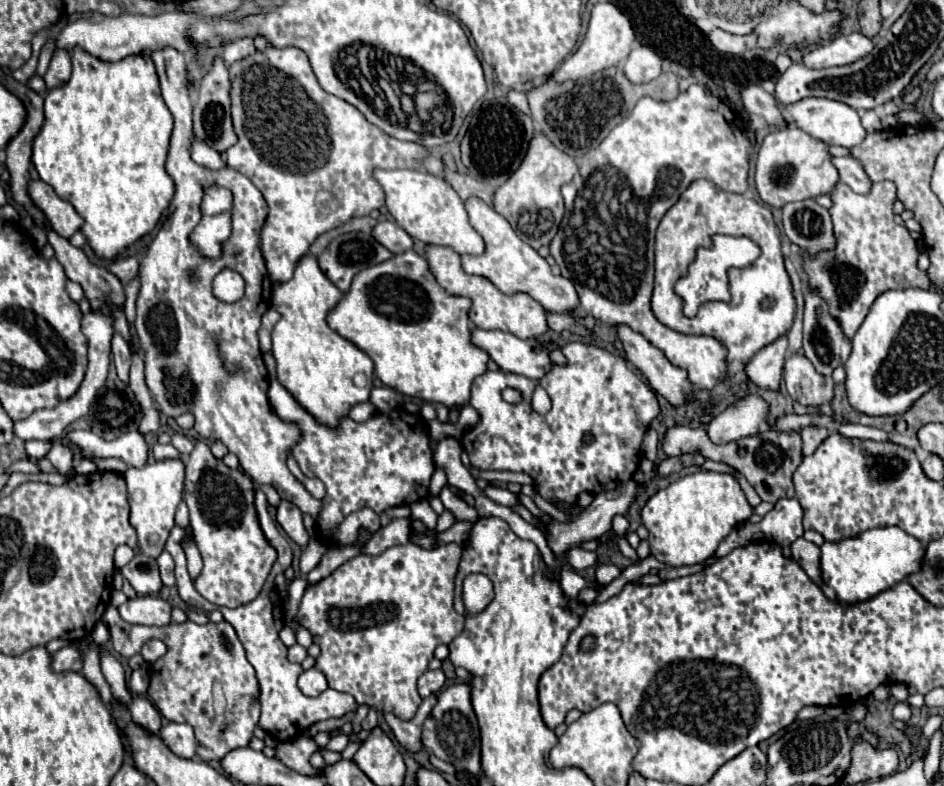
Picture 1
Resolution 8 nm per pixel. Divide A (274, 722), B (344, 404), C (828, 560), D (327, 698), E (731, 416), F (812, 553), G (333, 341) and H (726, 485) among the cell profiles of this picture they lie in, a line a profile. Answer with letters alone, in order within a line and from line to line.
A D
B G
C
E
F
H

